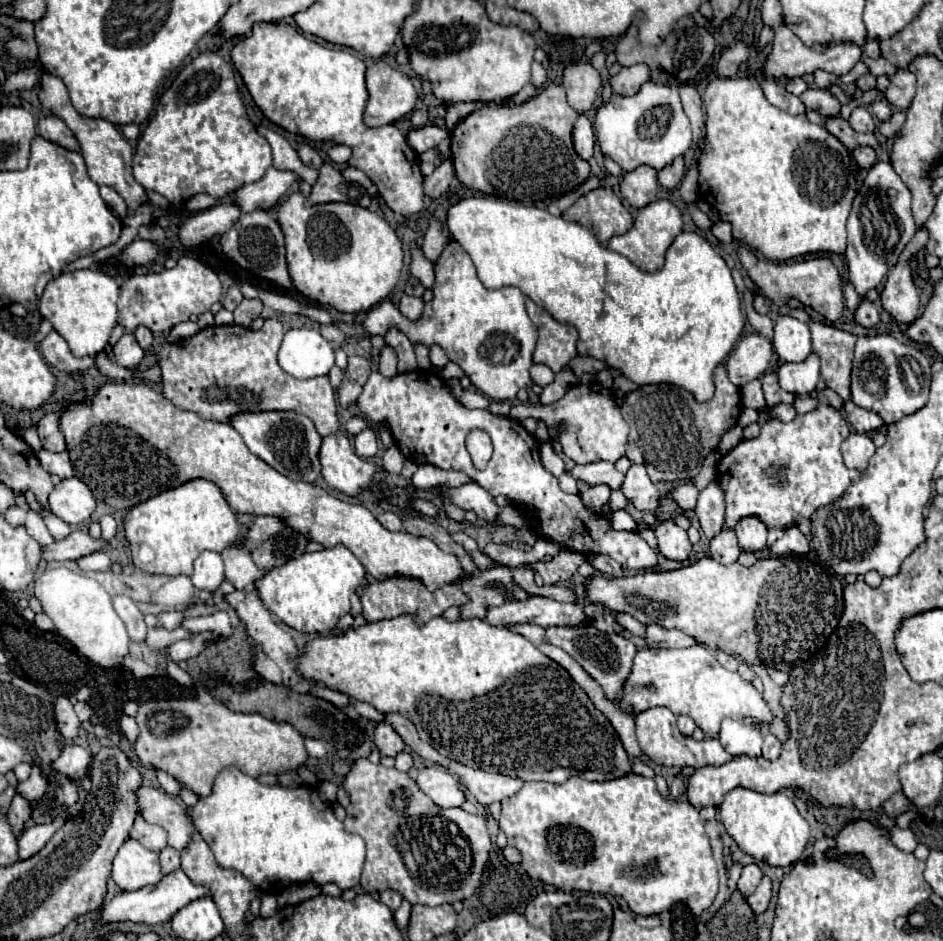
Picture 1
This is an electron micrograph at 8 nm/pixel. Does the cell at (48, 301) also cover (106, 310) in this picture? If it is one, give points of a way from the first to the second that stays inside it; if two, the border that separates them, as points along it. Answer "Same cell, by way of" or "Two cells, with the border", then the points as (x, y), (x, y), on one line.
Same cell, by way of (69, 312), (106, 319)

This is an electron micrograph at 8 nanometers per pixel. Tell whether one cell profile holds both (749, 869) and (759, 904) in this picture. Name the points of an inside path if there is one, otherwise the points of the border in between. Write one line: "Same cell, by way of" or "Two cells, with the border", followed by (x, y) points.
Two cells, with the border (747, 897), (750, 894), (754, 893), (754, 890), (762, 881), (763, 875), (765, 873)

